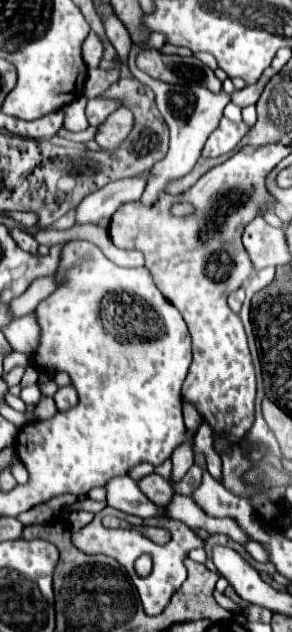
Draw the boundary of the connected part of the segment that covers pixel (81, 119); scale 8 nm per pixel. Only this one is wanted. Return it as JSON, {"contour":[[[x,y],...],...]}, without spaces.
{"contour":[[[78,97],[70,105],[64,107],[64,127],[70,131],[84,131],[88,127],[88,119],[84,113],[86,107],[86,97]]]}

